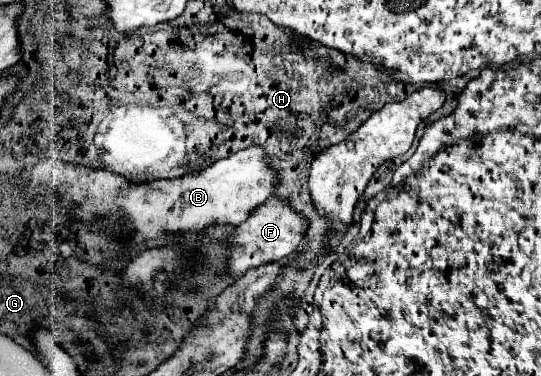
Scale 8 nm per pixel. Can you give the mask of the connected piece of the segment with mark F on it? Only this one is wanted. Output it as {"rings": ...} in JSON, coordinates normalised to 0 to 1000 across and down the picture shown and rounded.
{"rings":[[[499,529],[481,556],[473,556],[421,636],[425,726],[444,737],[466,710],[492,705],[525,678],[536,678],[540,668],[547,668],[547,657],[562,636],[569,604],[573,604],[573,588],[566,588],[566,577],[558,577],[558,566],[551,566],[547,556],[536,556],[536,545],[529,545],[529,535]]]}

